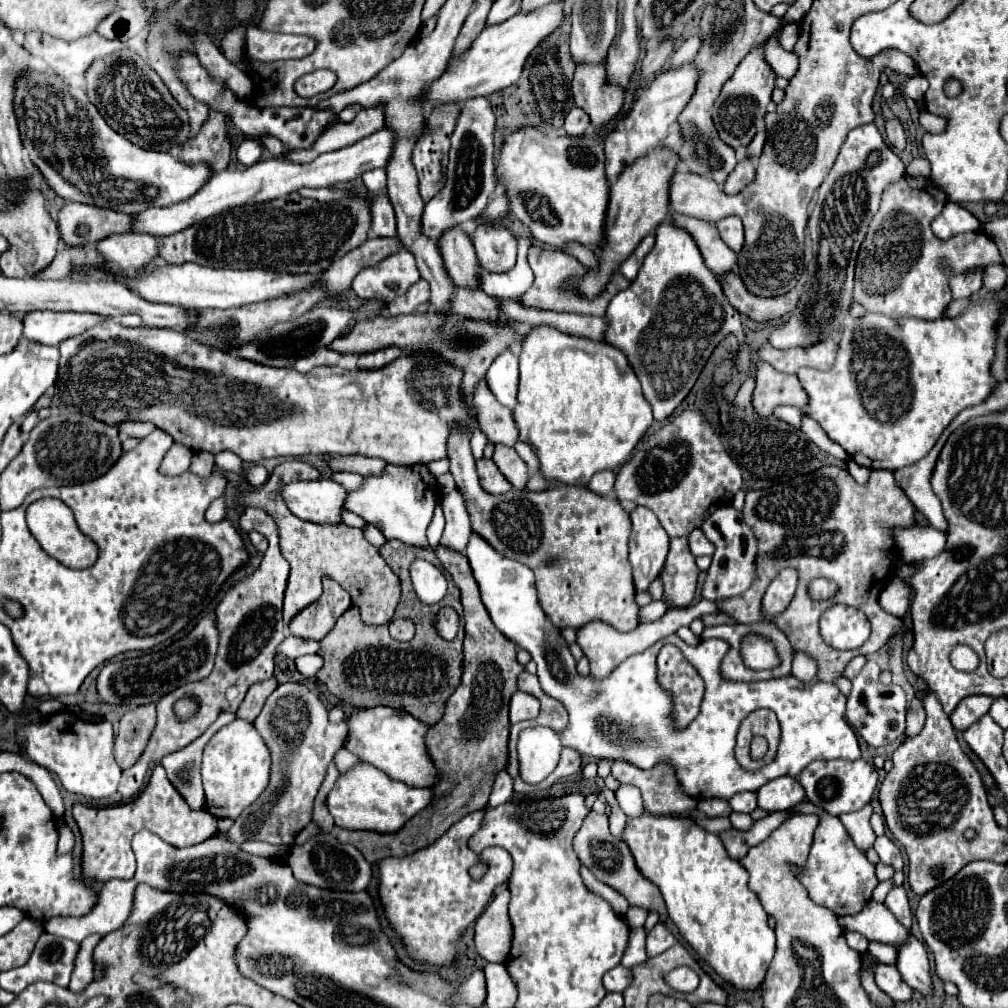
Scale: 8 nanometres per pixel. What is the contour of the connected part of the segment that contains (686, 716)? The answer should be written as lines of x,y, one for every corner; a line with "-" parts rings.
665,646
661,650
657,666
661,686
673,694
675,724
685,728
699,712
703,698
703,678
675,646

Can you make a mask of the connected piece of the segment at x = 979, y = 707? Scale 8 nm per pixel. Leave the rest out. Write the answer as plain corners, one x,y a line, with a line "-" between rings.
967,696
963,698
957,708
953,710
953,714
949,716
951,718
951,724
955,730
967,730
975,720
979,720
983,714
989,712
989,706
991,706
993,698
989,696

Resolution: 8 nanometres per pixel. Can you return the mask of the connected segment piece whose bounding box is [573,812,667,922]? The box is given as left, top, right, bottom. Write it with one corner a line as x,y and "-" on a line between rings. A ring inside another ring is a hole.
591,812
581,830
575,834
575,840
573,840
573,848
581,860
583,866
587,866
601,882
613,886
615,890
623,892
623,896
629,900
629,904
633,906
645,906
647,910
657,910
661,914
661,920
665,922
667,920
667,910
665,910
665,902
661,898
661,892
659,888
649,882
635,866
635,860
631,856
631,850
627,848
625,842
621,840
615,840
609,832
609,822
607,822
607,816
605,814
597,814
597,812

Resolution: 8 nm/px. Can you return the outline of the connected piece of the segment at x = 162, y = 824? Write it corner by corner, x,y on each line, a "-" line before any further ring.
161,764
153,768
151,780
145,792
133,802
127,802
121,806
109,806
109,808
89,808
83,804
75,804
73,816
79,824
79,830
83,834
83,844
85,844
83,872
89,880
99,878
99,882
107,882
111,878
132,878
134,876
136,859
131,850
131,838
135,832
143,828
151,828
153,832
159,832
159,836
175,848
187,848
187,846
201,844
207,838
215,836
215,830
217,830
215,816
211,816
207,810
195,812
187,806
187,802
183,802
183,796
165,778
165,770

